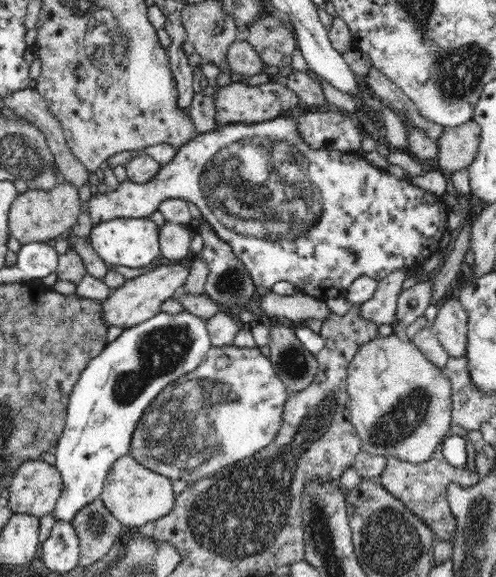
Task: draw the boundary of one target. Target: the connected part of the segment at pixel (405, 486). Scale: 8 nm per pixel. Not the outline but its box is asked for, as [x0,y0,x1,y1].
[377,442,479,542]

